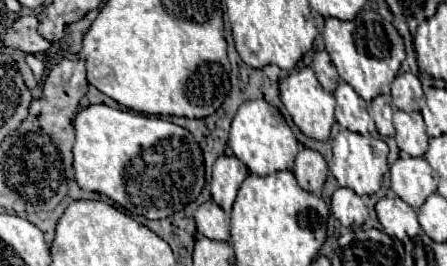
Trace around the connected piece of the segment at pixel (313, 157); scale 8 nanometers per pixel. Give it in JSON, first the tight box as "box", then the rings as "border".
{"box":[294,149,328,195],"border":[[[302,149],[296,155],[296,165],[294,165],[294,175],[298,185],[314,195],[320,195],[326,175],[328,175],[328,166],[324,157],[318,151],[312,149]]]}

